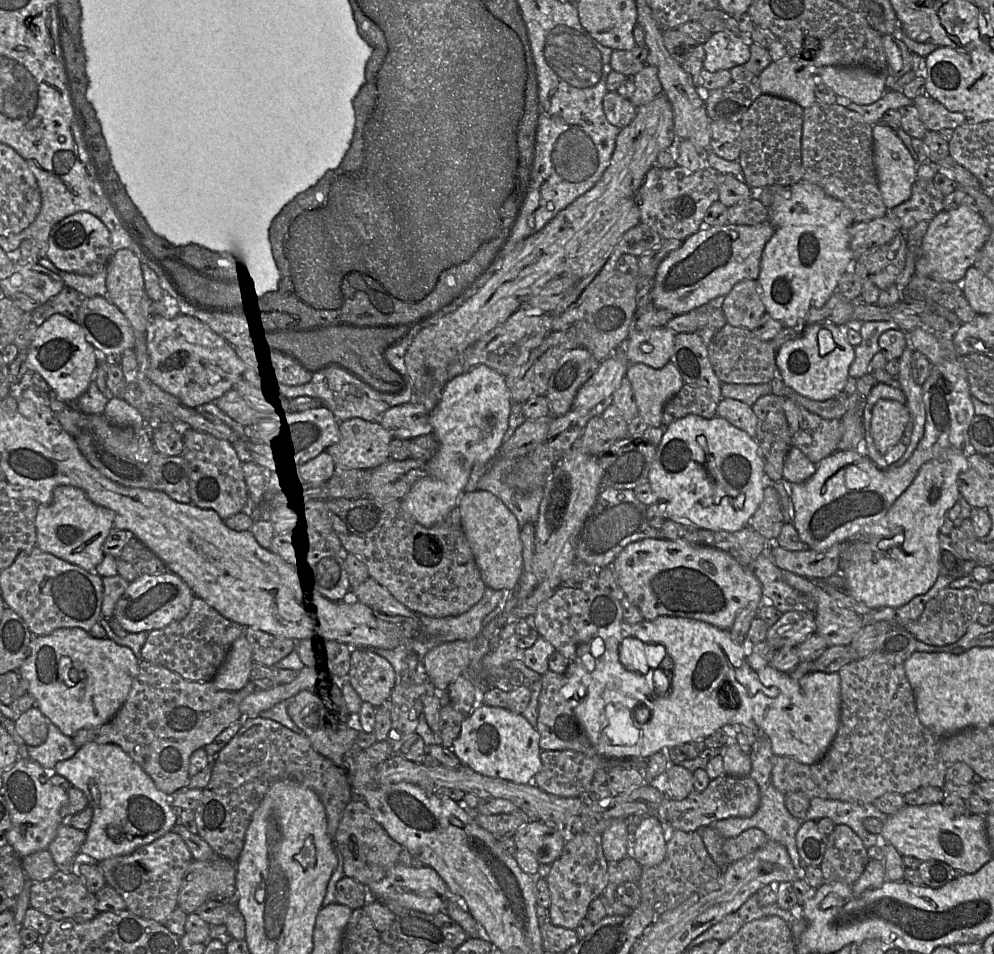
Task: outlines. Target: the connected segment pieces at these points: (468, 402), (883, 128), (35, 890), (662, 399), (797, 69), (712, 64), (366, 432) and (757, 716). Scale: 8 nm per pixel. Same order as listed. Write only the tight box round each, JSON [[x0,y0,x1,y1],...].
[[403,365,512,527],[873,123,918,210],[30,869,99,922],[626,363,685,427],[757,57,818,109],[703,32,751,72],[327,418,393,469],[560,616,841,764]]

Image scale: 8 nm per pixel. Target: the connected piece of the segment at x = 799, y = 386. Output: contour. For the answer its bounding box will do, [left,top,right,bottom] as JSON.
[775,322,855,401]

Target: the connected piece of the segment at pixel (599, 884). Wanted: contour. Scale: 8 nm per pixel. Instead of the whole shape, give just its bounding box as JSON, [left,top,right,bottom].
[546,834,608,930]

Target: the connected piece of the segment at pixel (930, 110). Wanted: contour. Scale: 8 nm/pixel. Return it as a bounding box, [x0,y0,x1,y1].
[912,95,967,132]

